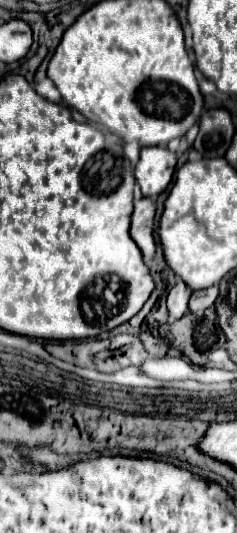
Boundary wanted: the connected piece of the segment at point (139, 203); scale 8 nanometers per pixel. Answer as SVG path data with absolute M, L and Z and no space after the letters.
M140 198L134 202L132 214L132 238L144 252L144 260L152 260L156 254L156 238L154 238L154 216L156 204L150 198Z

